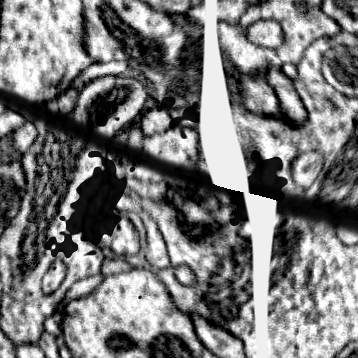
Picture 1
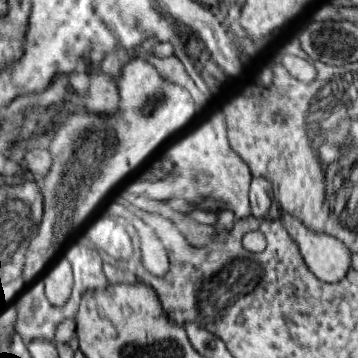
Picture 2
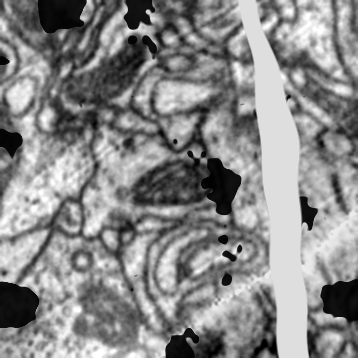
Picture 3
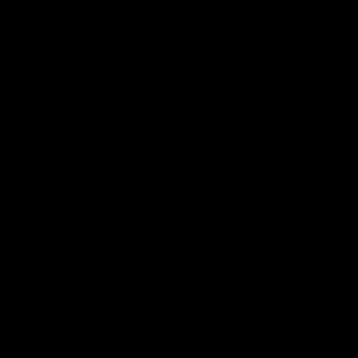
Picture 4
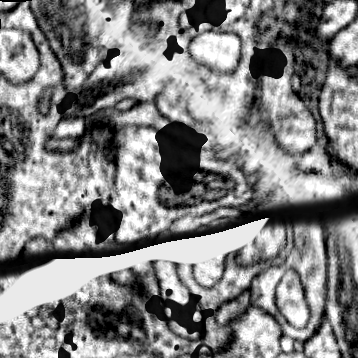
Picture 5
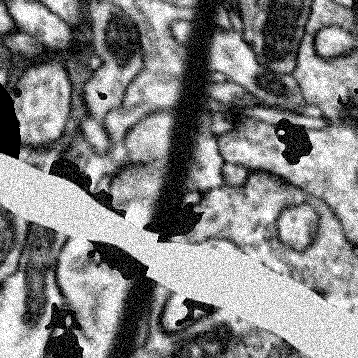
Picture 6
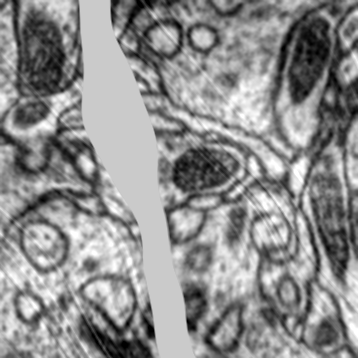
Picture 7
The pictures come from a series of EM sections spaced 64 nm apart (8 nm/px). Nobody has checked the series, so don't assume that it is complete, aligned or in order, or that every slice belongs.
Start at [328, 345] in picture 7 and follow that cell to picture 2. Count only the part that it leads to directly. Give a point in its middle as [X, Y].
[43, 354]

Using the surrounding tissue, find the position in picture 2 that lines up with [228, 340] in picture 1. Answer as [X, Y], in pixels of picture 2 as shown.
[214, 339]

